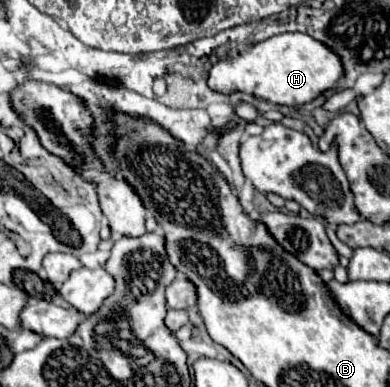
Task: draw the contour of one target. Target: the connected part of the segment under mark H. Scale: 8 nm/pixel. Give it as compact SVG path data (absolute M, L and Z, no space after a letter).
M290 32L278 34L264 42L254 44L250 50L240 52L236 58L224 58L216 62L208 72L208 86L220 94L244 92L254 98L298 108L328 88L336 88L338 78L342 76L342 64L336 54L330 54L326 46L314 42L308 34Z

